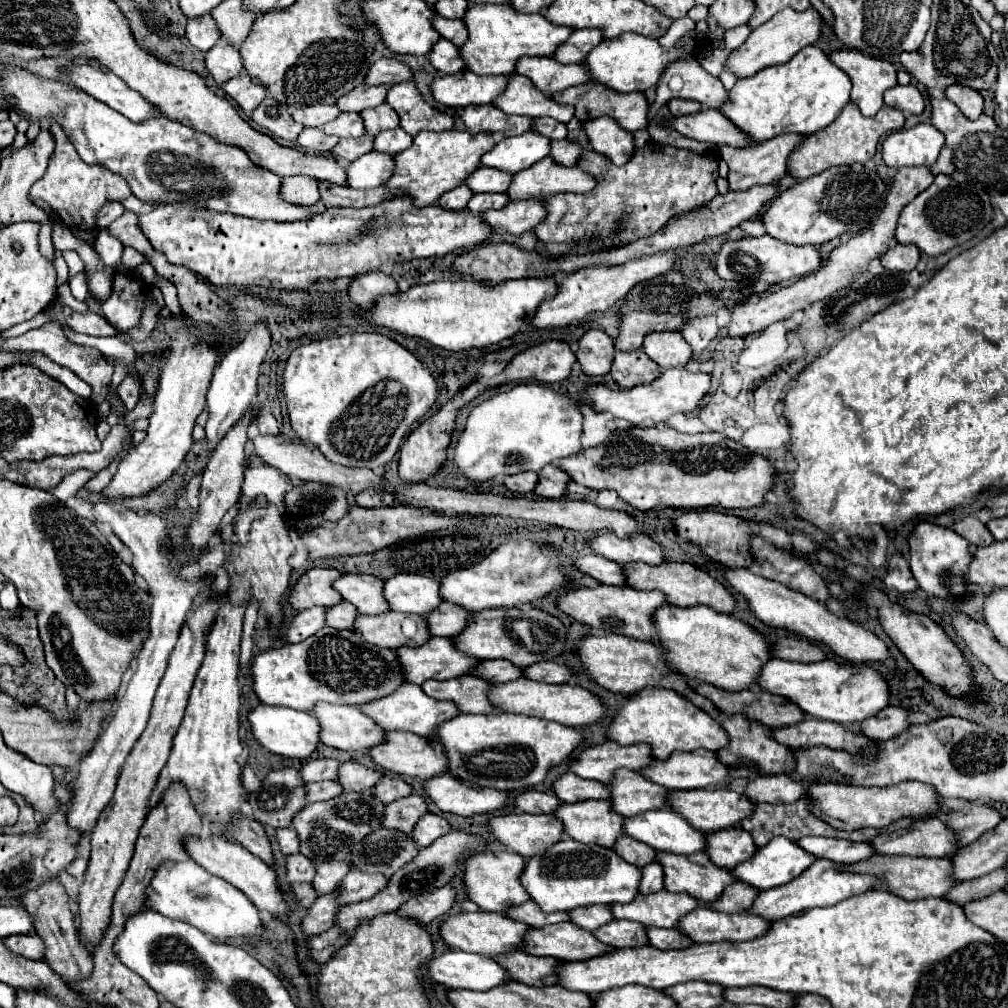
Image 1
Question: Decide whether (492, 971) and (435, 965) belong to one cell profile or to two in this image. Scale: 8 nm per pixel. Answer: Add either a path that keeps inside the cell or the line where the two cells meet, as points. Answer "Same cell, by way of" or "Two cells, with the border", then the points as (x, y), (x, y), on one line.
Same cell, by way of (463, 974)

